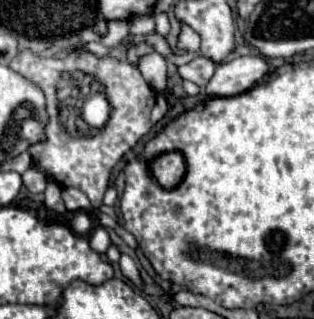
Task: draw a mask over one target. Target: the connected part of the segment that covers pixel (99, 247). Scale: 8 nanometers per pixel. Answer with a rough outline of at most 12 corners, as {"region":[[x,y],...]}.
{"region":[[96,227],[88,241],[96,253],[106,253],[110,237],[104,227]]}

